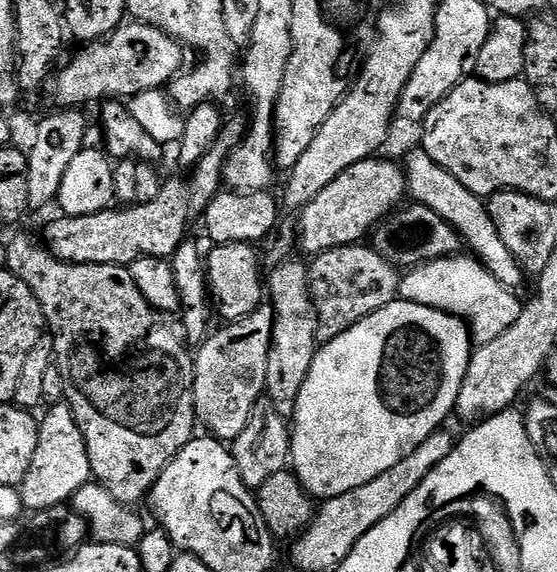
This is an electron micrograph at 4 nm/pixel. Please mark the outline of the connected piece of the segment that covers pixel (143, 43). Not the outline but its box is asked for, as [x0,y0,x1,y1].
[44,21,183,109]

